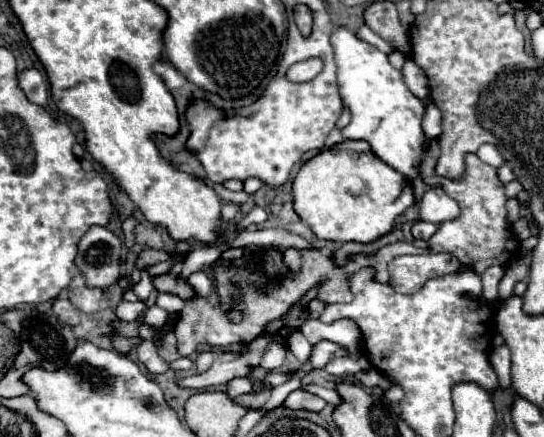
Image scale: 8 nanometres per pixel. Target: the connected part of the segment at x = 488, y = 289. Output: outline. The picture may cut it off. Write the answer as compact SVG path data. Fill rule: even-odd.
M490 267L482 273L482 285L484 285L484 299L490 303L498 303L498 283L504 277L502 267Z

